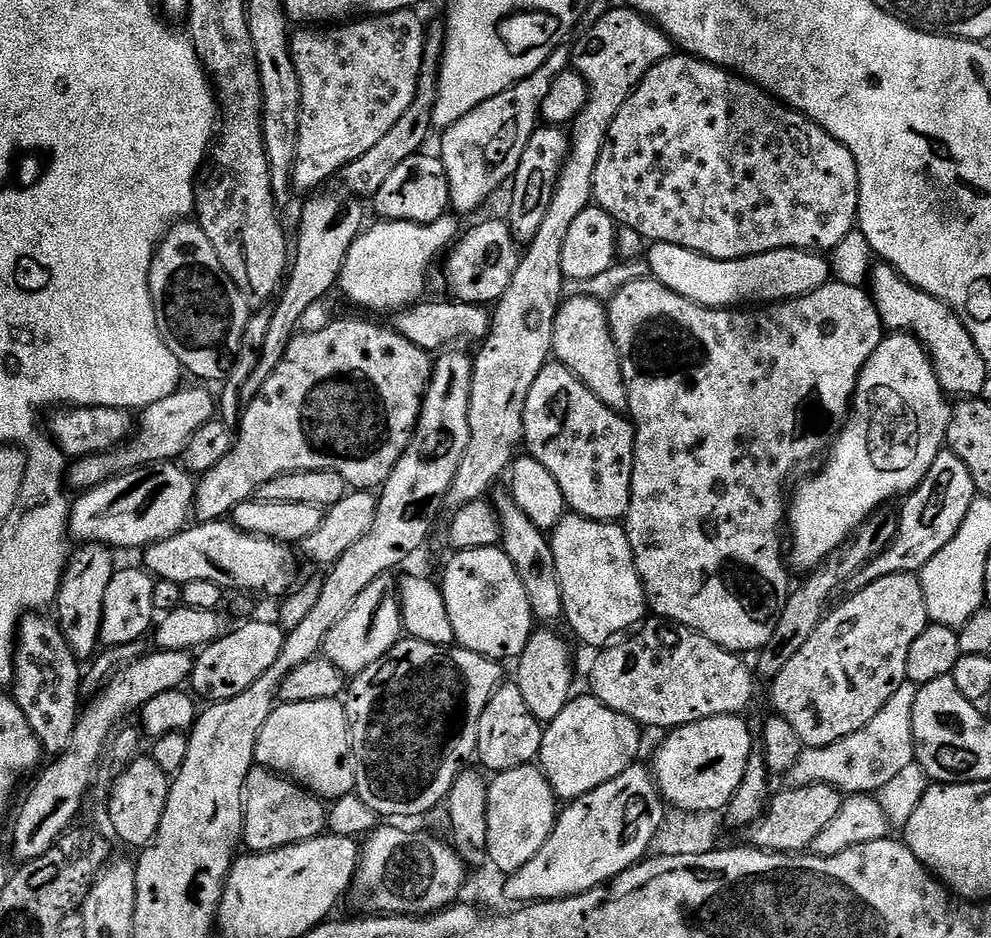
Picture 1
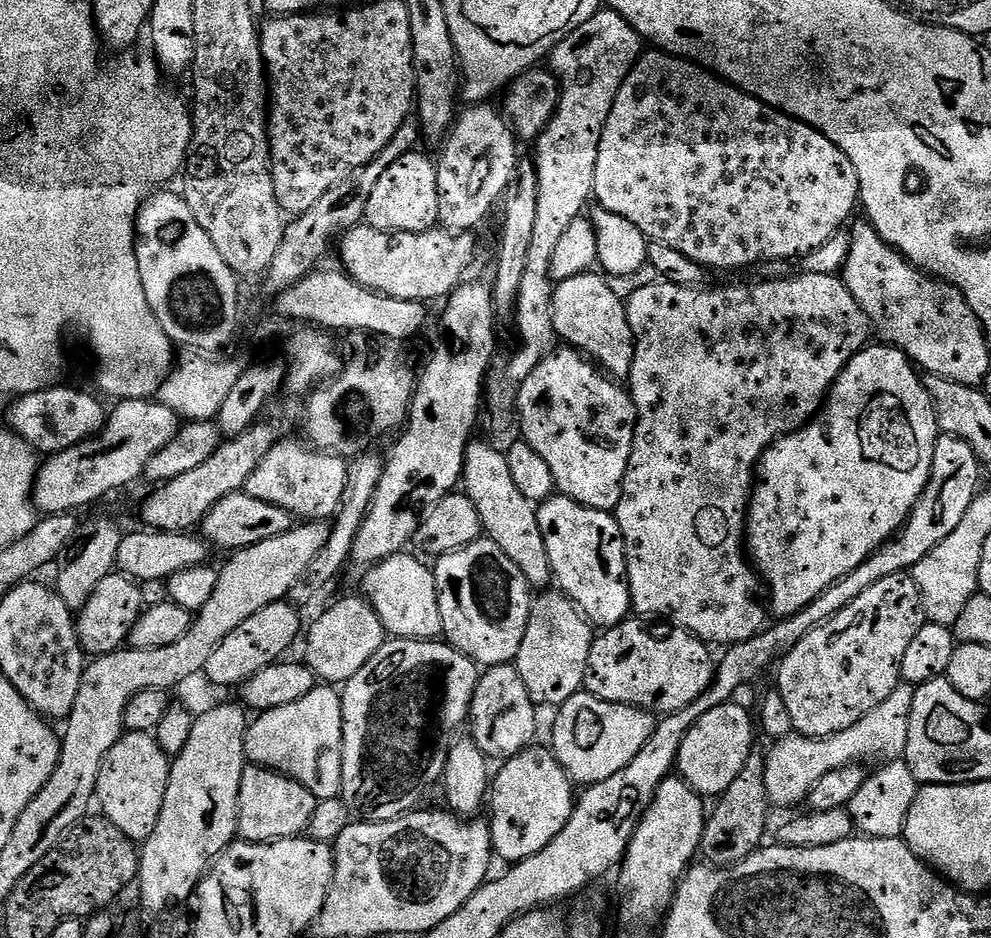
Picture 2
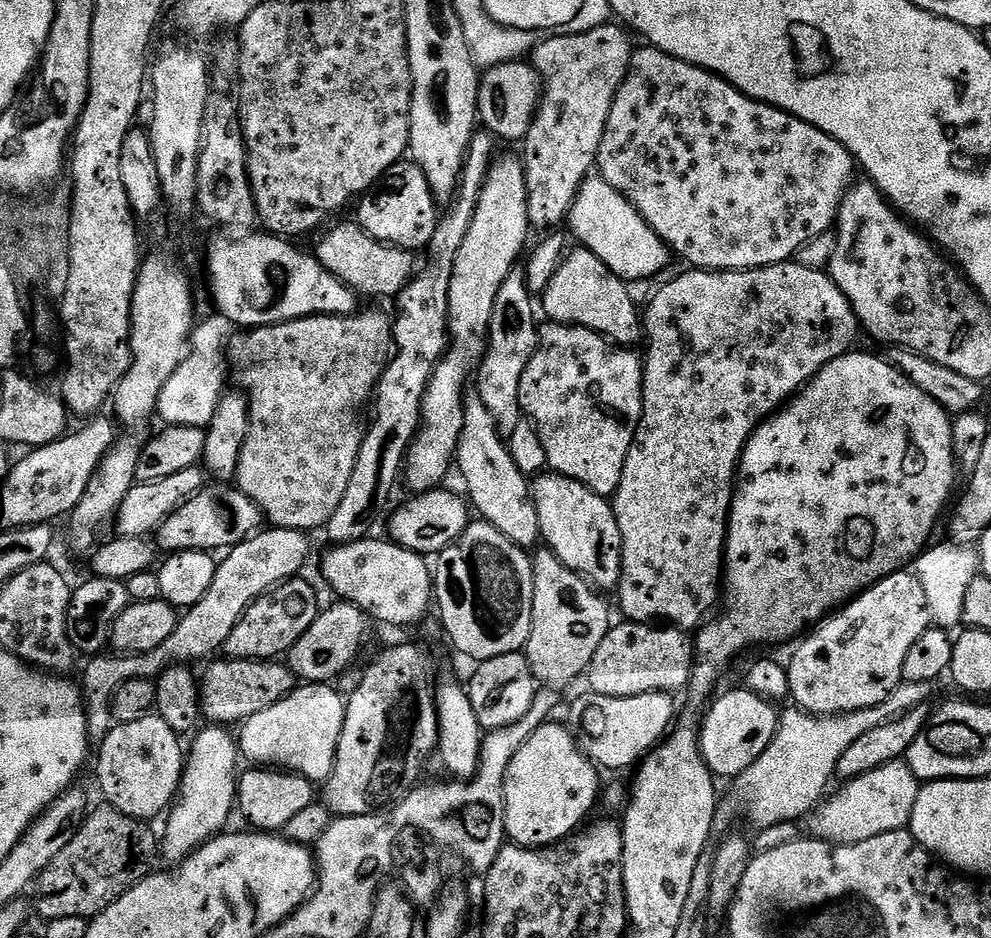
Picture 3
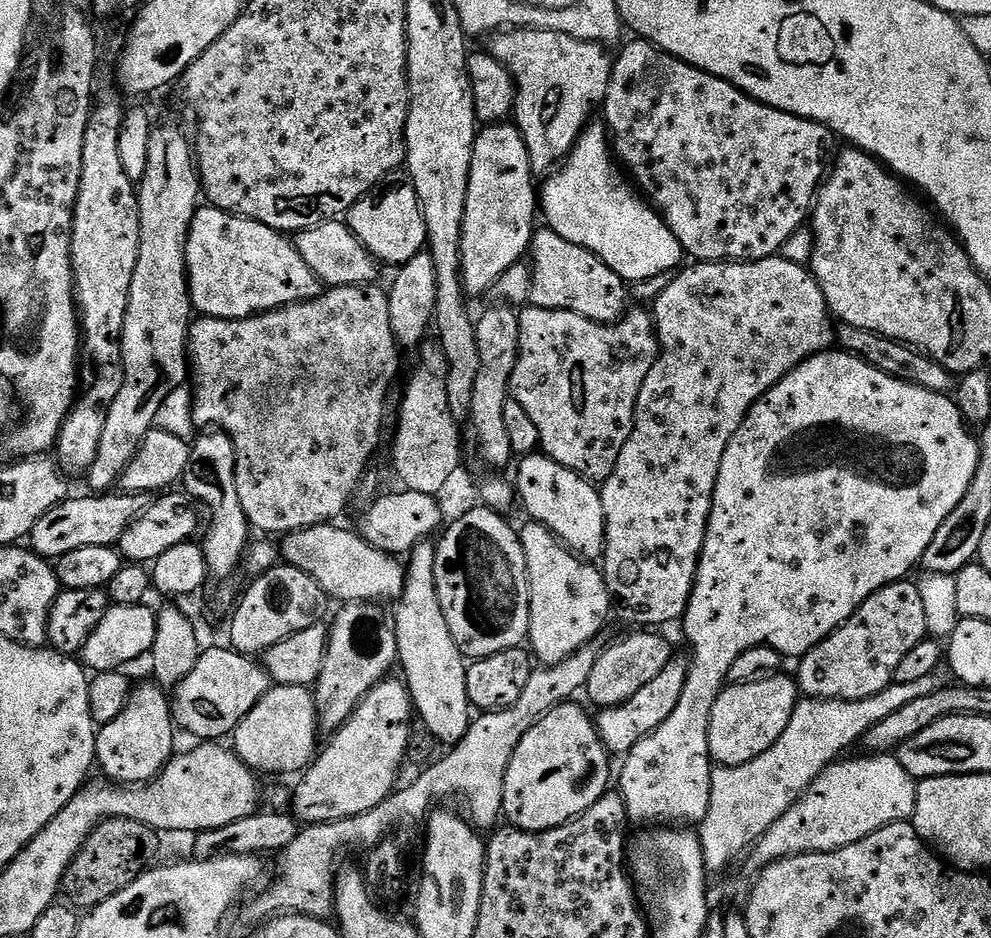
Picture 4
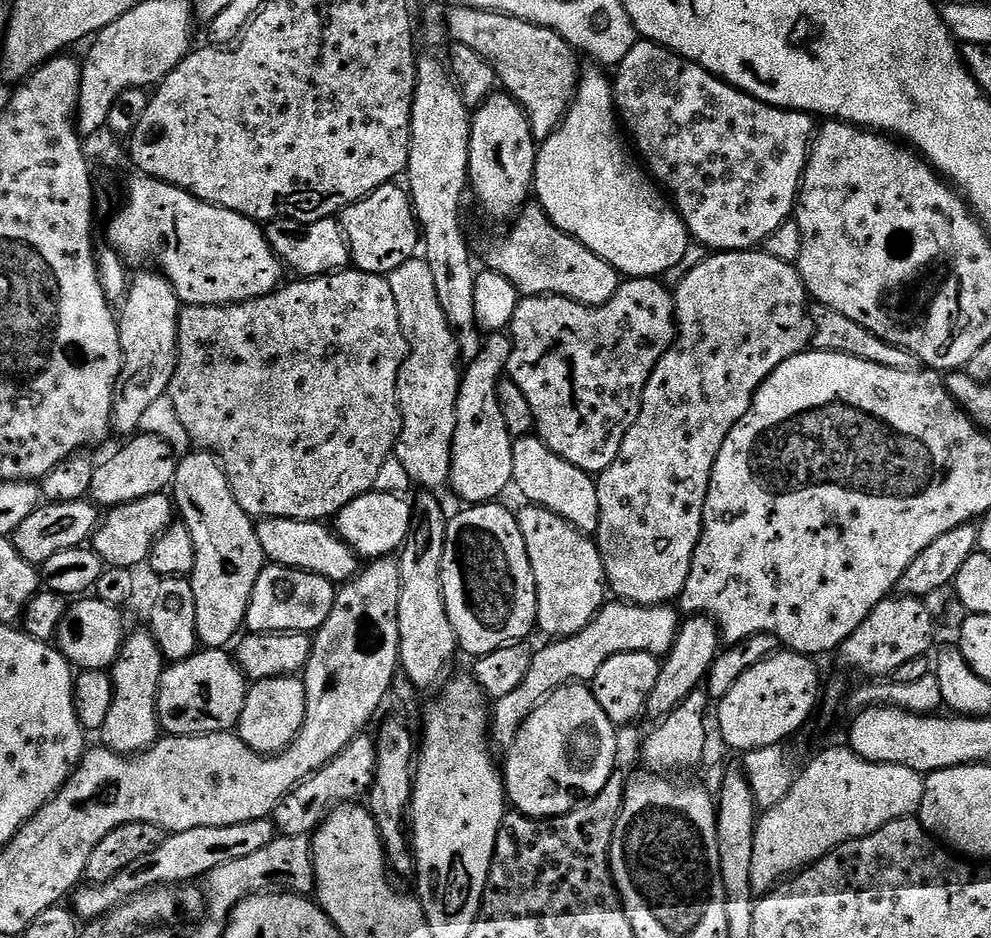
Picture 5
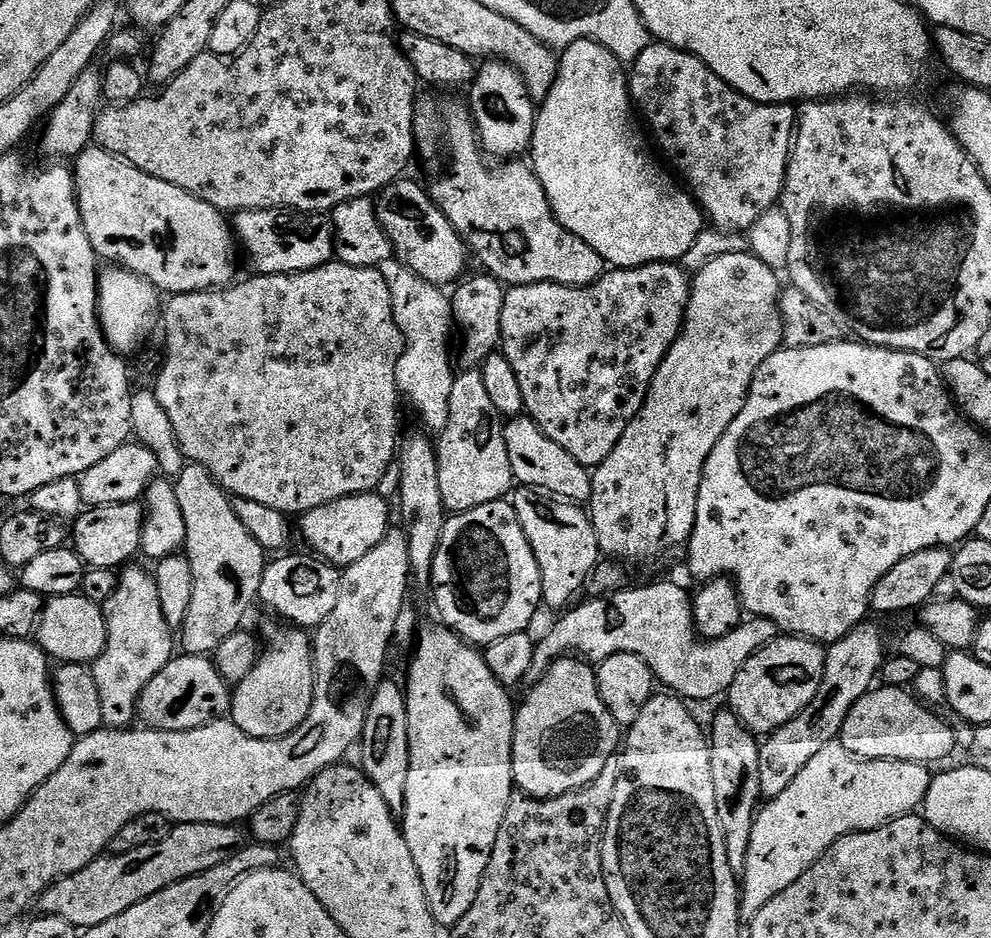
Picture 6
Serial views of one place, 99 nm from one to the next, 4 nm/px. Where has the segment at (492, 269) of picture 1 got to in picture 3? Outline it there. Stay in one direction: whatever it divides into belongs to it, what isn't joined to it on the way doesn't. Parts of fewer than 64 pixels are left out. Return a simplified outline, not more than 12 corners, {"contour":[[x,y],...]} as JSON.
{"contour":[[355,222],[314,247],[334,278],[364,296],[395,298],[418,268],[411,251]]}

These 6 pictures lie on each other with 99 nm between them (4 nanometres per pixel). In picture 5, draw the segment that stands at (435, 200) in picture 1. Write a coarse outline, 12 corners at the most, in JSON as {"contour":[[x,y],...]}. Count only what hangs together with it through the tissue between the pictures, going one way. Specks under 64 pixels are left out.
{"contour":[[378,186],[339,213],[355,271],[387,278],[422,244],[412,197]]}

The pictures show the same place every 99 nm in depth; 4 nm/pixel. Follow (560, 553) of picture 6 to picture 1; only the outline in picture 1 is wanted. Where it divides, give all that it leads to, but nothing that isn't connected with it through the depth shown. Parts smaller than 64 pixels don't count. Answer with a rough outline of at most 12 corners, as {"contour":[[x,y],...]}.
{"contour":[[536,630],[515,661],[530,714],[558,718],[572,692],[572,652]]}

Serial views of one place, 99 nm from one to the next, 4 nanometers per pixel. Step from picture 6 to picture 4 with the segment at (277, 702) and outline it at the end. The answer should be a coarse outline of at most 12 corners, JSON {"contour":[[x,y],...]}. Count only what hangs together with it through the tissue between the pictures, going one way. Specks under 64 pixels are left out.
{"contour":[[273,686],[242,718],[246,767],[303,773],[318,755],[316,697]]}

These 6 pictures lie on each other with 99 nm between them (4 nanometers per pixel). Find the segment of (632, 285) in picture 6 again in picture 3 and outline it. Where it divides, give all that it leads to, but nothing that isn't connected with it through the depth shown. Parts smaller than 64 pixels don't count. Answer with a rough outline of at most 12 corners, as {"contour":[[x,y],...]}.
{"contour":[[548,322],[518,386],[548,468],[615,497],[644,409],[628,346]]}

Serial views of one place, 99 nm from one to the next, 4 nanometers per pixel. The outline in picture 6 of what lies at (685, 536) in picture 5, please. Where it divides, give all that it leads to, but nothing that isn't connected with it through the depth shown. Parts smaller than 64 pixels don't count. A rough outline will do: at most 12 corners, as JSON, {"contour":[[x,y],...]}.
{"contour":[[695,273],[684,327],[592,472],[598,546],[687,545],[706,462],[780,351],[781,277]]}

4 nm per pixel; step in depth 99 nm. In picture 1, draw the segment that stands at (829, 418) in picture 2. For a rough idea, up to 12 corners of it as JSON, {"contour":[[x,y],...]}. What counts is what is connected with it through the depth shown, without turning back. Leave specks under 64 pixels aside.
{"contour":[[885,335],[817,476],[786,504],[814,571],[945,447],[949,397]]}

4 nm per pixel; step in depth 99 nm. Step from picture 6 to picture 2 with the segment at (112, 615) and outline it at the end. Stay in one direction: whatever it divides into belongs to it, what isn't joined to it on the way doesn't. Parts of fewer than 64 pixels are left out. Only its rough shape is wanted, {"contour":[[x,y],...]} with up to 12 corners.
{"contour":[[125,731],[98,774],[99,811],[131,840],[162,814],[170,757]]}

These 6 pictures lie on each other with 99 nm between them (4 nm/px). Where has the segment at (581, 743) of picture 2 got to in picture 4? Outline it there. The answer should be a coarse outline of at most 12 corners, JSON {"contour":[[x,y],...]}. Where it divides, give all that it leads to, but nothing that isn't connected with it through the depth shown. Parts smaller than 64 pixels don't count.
{"contour":[[673,655],[654,682],[595,717],[609,753],[628,753],[670,718],[687,655]]}

